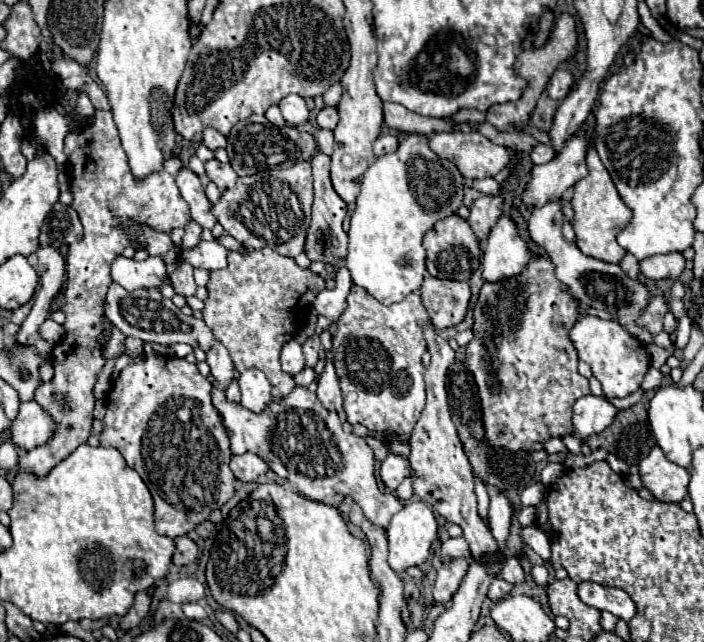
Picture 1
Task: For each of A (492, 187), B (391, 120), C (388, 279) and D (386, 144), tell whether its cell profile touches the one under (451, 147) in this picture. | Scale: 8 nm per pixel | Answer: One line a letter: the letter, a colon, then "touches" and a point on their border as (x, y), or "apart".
A: touches (481, 178)
B: touches (441, 132)
C: touches (446, 158)
D: apart

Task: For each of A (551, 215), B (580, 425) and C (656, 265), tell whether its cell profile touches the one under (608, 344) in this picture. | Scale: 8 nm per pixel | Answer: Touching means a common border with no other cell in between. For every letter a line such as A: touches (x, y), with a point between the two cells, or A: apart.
A: touches (631, 334)
B: touches (606, 398)
C: apart

